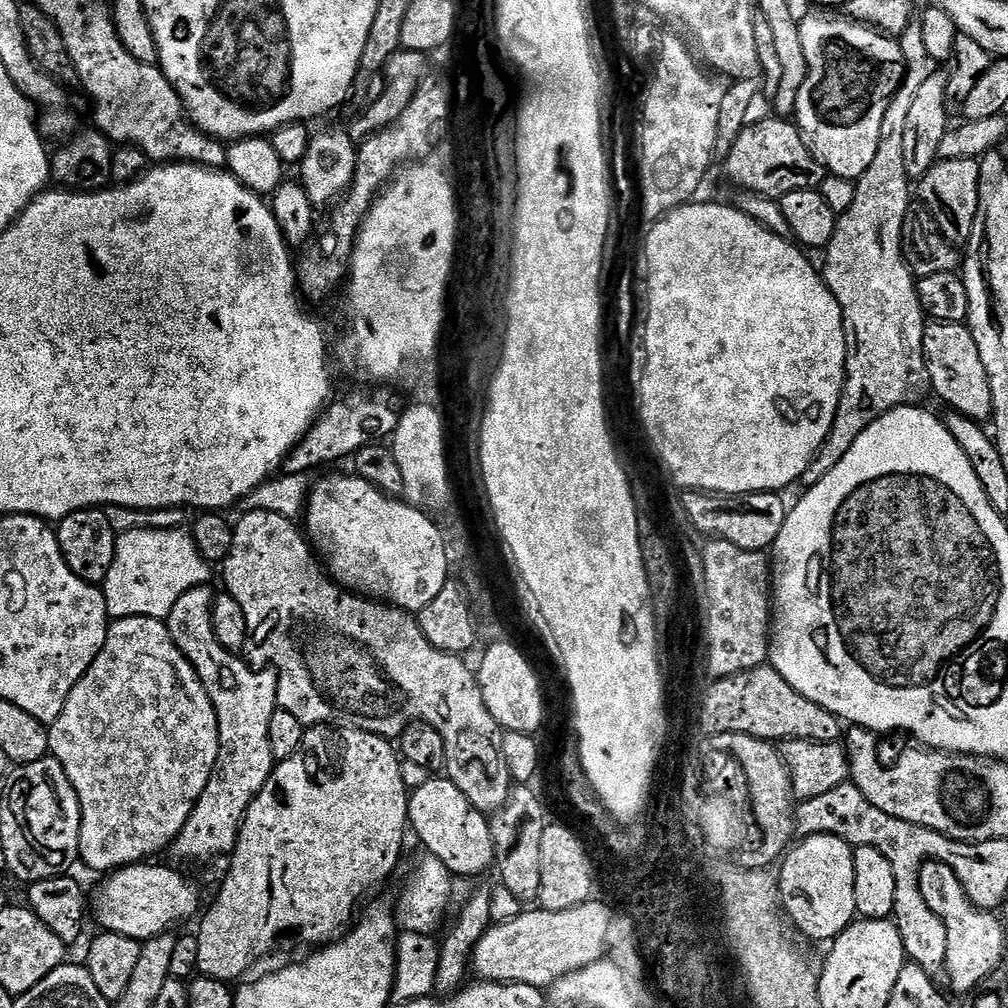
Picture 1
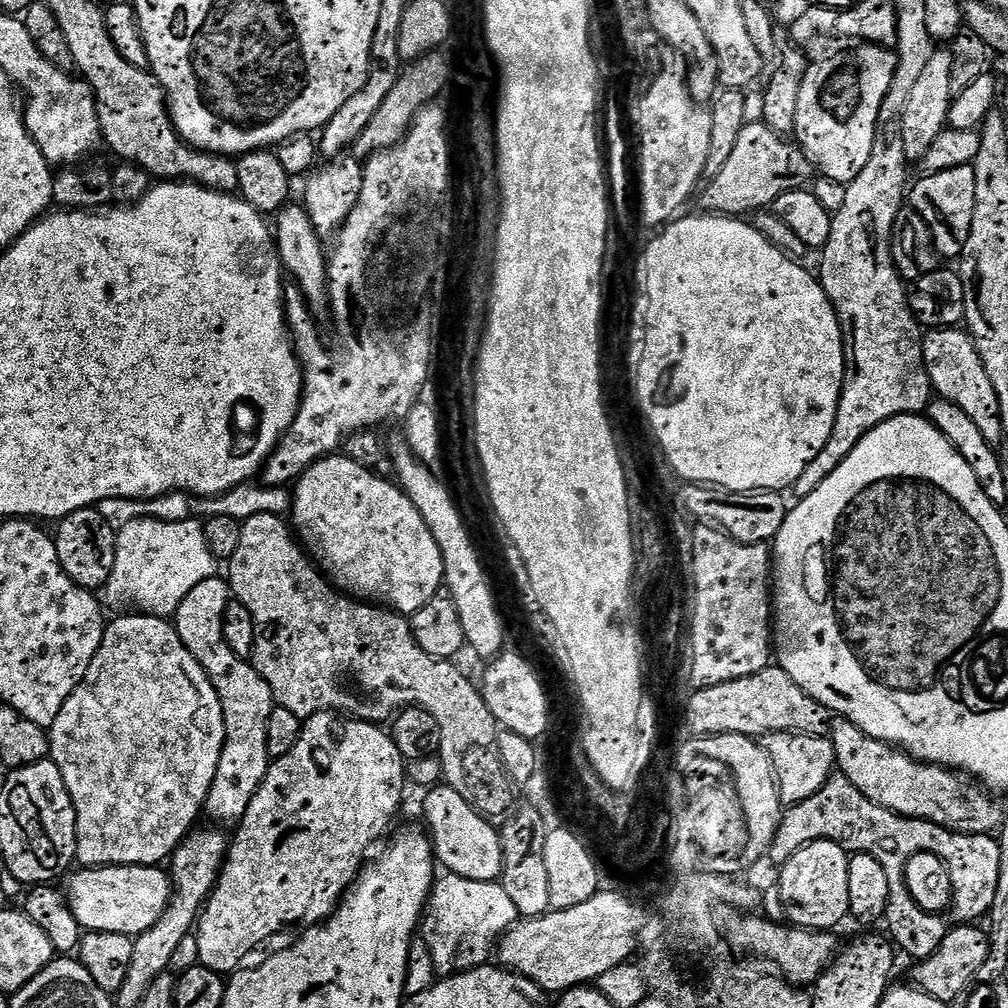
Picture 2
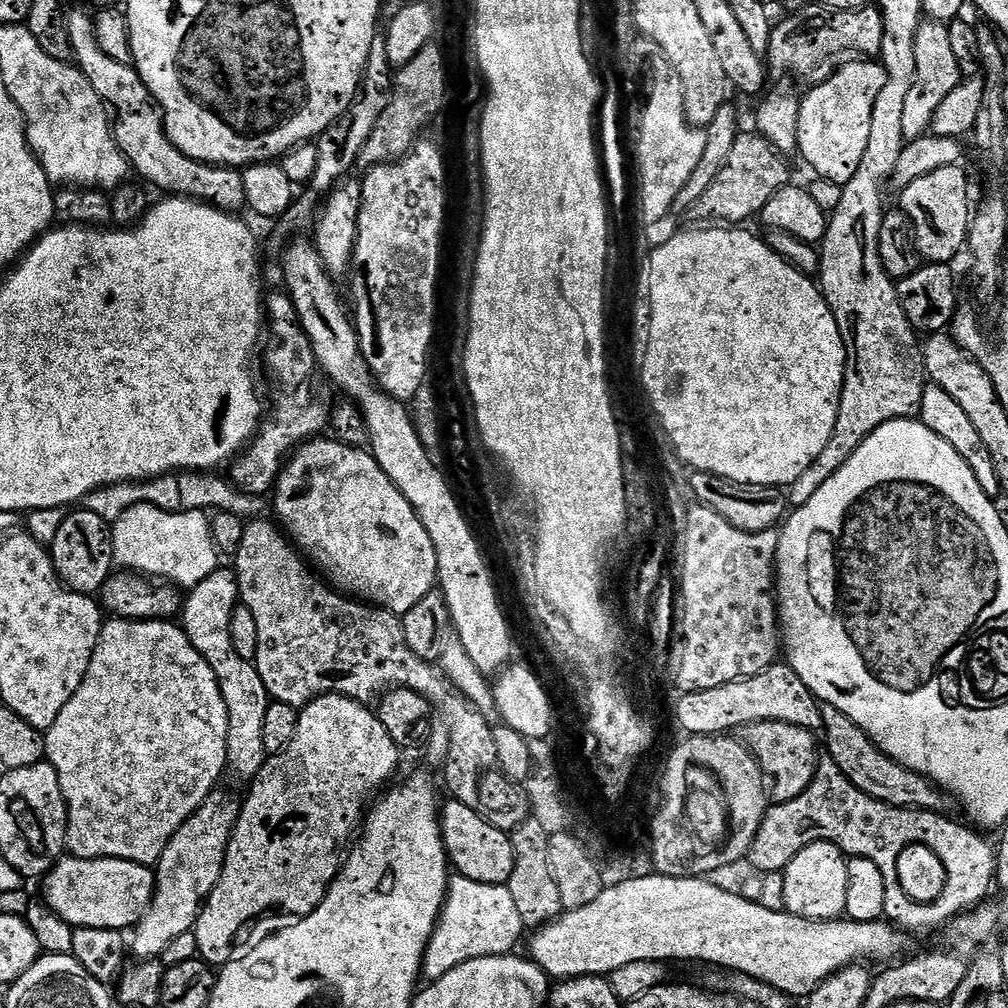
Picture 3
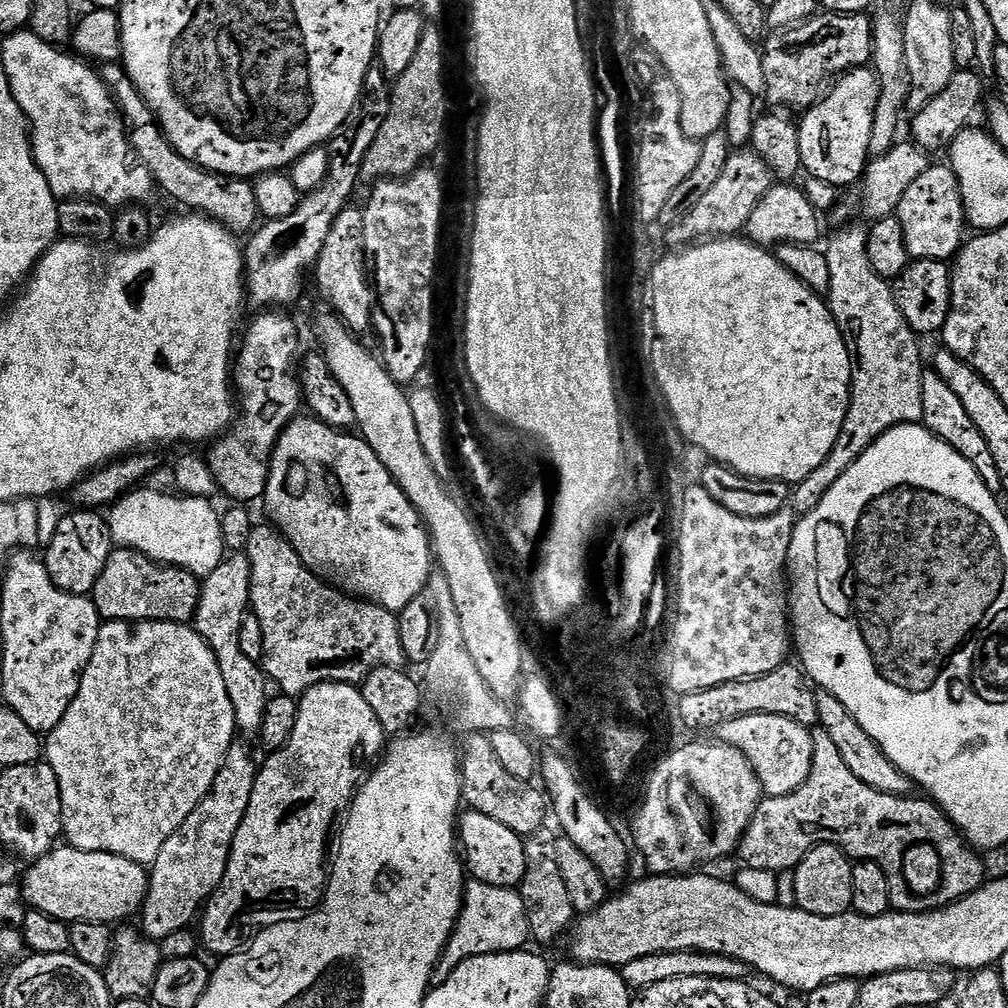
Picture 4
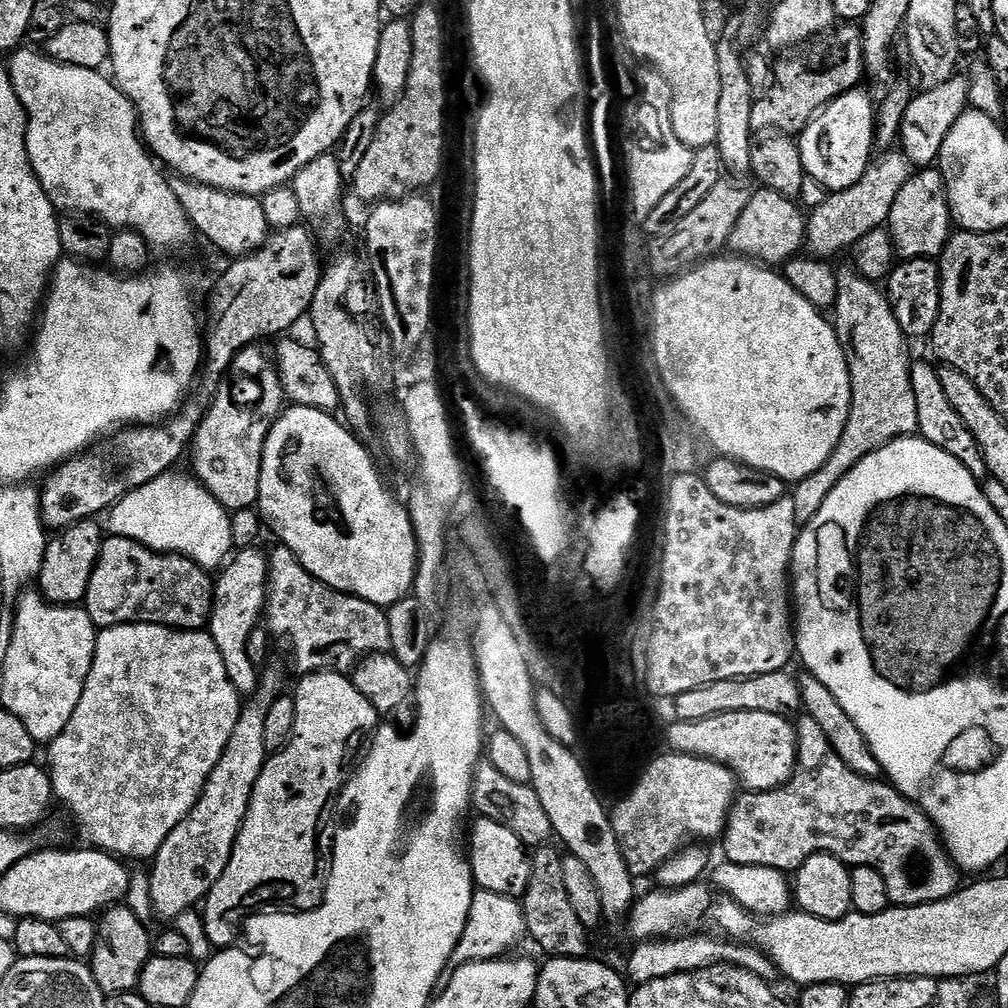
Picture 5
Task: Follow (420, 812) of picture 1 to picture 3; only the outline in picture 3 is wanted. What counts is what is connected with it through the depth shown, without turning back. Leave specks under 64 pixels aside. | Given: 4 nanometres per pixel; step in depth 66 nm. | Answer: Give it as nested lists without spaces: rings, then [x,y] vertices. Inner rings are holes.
[[[449,799],[440,809],[440,833],[444,839],[444,849],[448,851],[451,867],[459,875],[474,882],[507,885],[514,872],[514,848],[509,833],[495,828],[486,818],[482,818],[470,806]]]

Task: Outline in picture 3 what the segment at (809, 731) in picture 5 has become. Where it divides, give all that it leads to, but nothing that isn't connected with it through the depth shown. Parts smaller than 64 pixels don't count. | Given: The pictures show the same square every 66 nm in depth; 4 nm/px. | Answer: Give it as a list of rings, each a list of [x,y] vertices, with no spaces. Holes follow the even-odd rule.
[[[824,754],[819,757],[810,786],[806,786],[798,798],[772,804],[765,811],[758,834],[747,845],[746,852],[749,862],[757,868],[757,873],[780,874],[794,858],[794,854],[814,842],[828,840],[841,848],[845,856],[865,856],[874,862],[874,866],[878,866],[878,870],[882,870],[882,878],[886,878],[884,915],[897,929],[908,930],[911,926],[908,912],[912,916],[920,916],[921,926],[928,928],[935,922],[936,916],[940,920],[951,921],[981,903],[987,897],[984,895],[994,888],[996,854],[993,845],[988,845],[980,837],[983,835],[979,831],[964,824],[951,820],[944,812],[931,812],[925,808],[896,808],[892,804],[870,798],[870,794],[858,790],[858,786],[854,786],[854,782],[850,782],[850,778],[838,770],[831,756]],[[908,844],[925,844],[934,850],[934,854],[938,854],[942,866],[946,866],[947,890],[938,894],[935,903],[913,902],[902,890],[898,878],[898,854],[902,854]]]

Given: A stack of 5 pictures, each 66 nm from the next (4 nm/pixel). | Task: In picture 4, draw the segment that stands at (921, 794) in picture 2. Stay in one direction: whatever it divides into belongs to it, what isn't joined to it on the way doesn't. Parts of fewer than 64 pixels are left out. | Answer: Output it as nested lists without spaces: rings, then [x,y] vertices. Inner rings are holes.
[[[820,690],[817,691],[816,701],[820,719],[819,727],[826,734],[830,734],[830,742],[834,742],[838,754],[842,754],[842,762],[846,762],[850,774],[854,774],[858,782],[866,782],[866,786],[874,786],[874,790],[891,796],[906,796],[913,791],[914,785],[908,776],[902,774],[902,770],[895,768],[890,758],[886,758],[883,750],[872,741],[870,734],[866,734],[866,730],[862,730],[862,726],[858,726],[854,714],[850,714],[850,710],[846,710],[846,706],[838,702],[838,698]]]

